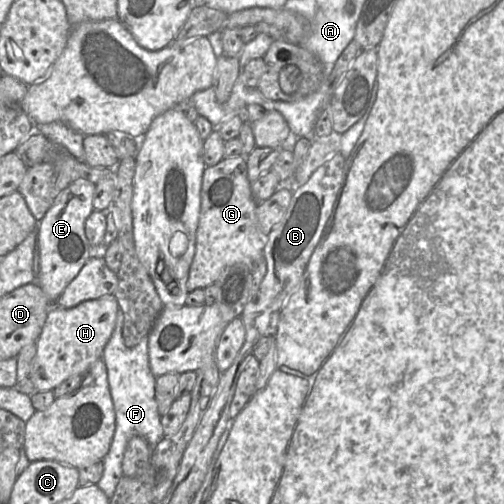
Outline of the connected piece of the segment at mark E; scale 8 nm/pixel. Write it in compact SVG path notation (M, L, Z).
M90 181L71 182L57 195L44 217L37 222L35 283L40 286L51 303L57 301L90 257L104 258L104 251L91 247L85 235L85 221L94 211L94 190L95 184Z

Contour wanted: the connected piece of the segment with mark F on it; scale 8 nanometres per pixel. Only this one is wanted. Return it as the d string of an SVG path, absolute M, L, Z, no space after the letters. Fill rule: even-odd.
M117 311L115 326L101 359L107 368L107 379L115 411L115 432L108 453L102 459L103 474L97 486L110 499L122 475L122 460L128 441L134 436L143 437L151 446L163 439L161 415L155 399L155 380L149 365L148 337L135 347L128 348L123 340L123 313Z

